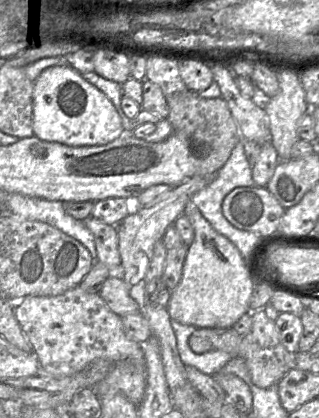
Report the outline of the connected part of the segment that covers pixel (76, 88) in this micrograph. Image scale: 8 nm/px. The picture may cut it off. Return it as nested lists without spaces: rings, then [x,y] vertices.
[[[70,66],[47,68],[34,81],[33,132],[43,141],[72,147],[105,145],[126,134],[113,103]]]

